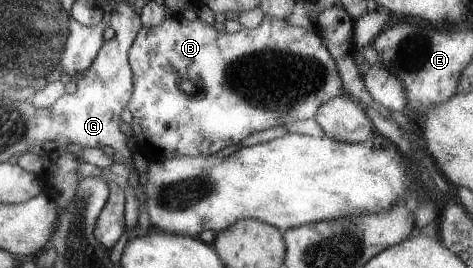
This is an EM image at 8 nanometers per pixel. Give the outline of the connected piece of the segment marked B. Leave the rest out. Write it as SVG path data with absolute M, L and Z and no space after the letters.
M172 16L164 19L156 26L146 26L143 24L134 37L134 42L131 44L128 52L129 63L133 72L133 91L132 98L129 100L127 107L133 114L131 127L135 146L137 147L137 155L139 158L145 157L147 161L158 161L159 159L170 159L176 156L187 155L211 156L223 150L226 146L238 144L253 132L263 131L270 127L284 127L285 124L291 122L313 119L316 117L320 106L323 106L328 100L346 93L338 74L336 60L328 52L326 46L322 44L321 37L311 28L305 29L291 25L287 19L280 20L265 16L256 28L249 29L244 27L239 32L228 33L226 31L218 32L214 25L205 23L199 18L190 21L182 16Z

